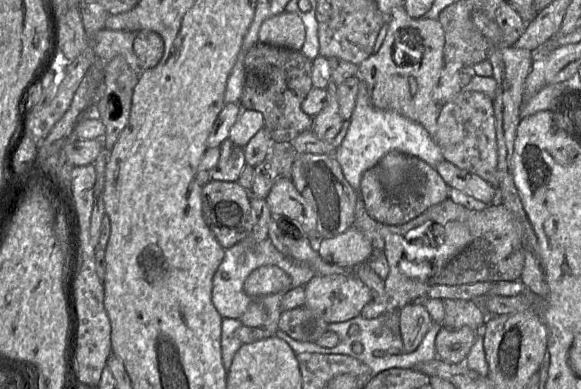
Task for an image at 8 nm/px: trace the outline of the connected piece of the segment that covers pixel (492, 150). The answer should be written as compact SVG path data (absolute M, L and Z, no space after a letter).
M463 91L441 105L434 141L443 158L461 170L481 177L499 189L498 151L493 99L482 92Z

